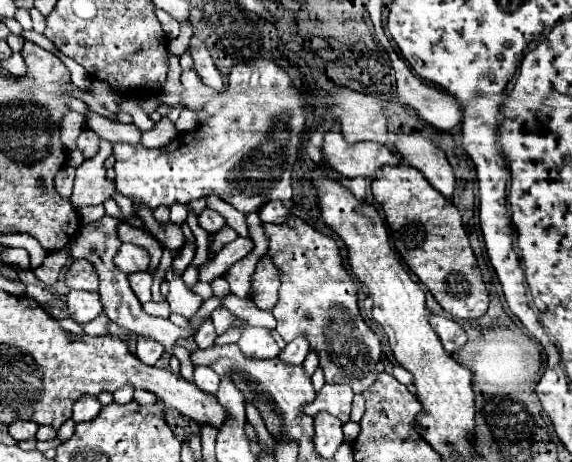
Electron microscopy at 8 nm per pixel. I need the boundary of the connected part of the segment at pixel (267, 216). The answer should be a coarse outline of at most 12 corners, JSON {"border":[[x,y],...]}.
{"border":[[269,202],[259,210],[267,224],[283,224],[289,210],[279,202]]}

